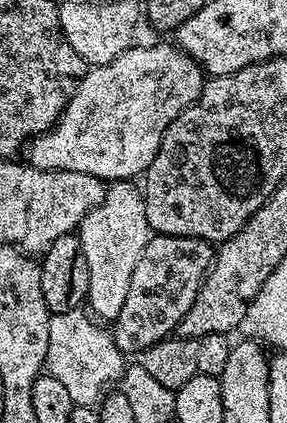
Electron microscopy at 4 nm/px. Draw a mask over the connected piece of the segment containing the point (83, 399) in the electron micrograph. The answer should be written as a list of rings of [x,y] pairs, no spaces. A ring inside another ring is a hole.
[[[79,308],[74,311],[55,312],[49,317],[45,369],[50,376],[62,383],[73,405],[91,407],[103,397],[110,386],[108,384],[115,383],[123,375],[126,360],[123,352],[112,340],[111,333],[94,326],[83,312],[85,311]]]

